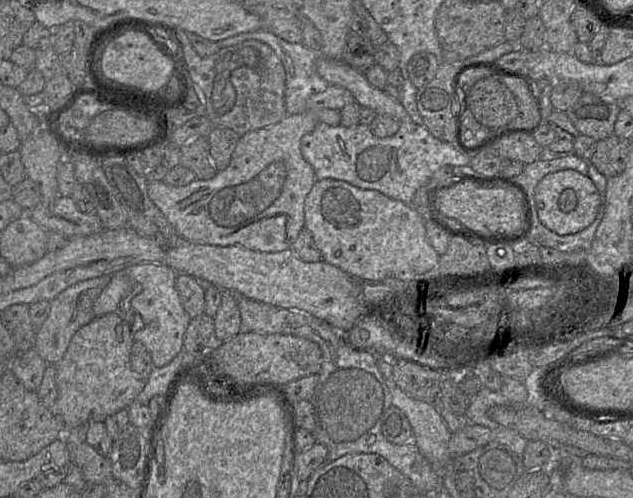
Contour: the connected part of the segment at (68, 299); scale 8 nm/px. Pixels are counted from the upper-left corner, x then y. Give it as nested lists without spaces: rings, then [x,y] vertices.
[[[102,275],[80,282],[67,290],[61,297],[54,300],[50,306],[50,313],[42,327],[36,331],[34,350],[48,364],[55,366],[63,358],[75,333],[96,318],[93,304],[97,297],[110,282],[111,275]]]

